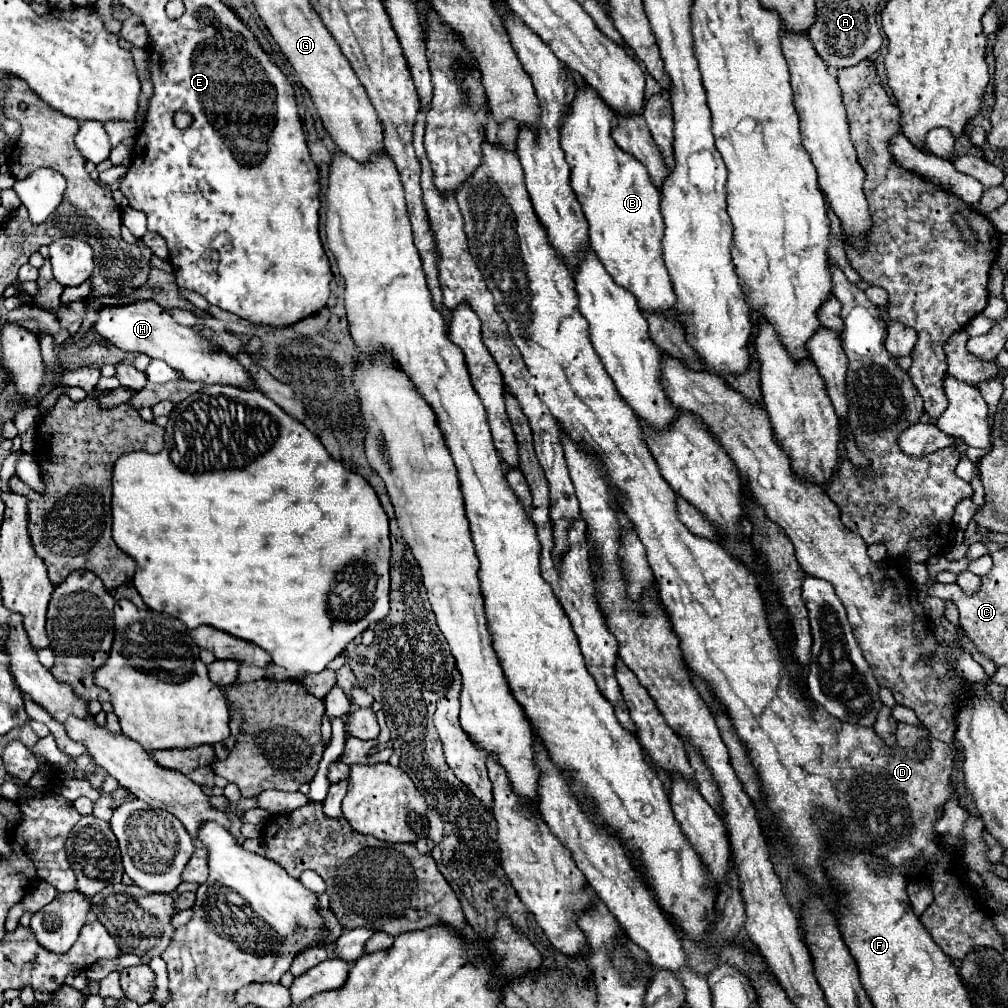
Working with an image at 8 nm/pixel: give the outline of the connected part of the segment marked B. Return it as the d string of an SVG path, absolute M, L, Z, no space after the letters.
M586 82L576 84L576 96L570 102L570 108L566 110L562 118L560 128L560 144L566 154L566 162L570 164L570 182L572 190L578 196L578 202L582 204L584 216L588 220L588 238L590 248L598 254L600 262L608 270L608 274L614 278L616 284L624 286L638 298L638 306L648 312L664 312L676 318L676 312L672 312L674 304L674 292L670 284L670 276L664 264L662 256L662 238L664 238L664 220L660 212L660 192L652 186L646 168L632 156L628 156L624 150L620 150L612 138L612 126L616 126L616 114L612 108L600 98L600 94L588 86Z

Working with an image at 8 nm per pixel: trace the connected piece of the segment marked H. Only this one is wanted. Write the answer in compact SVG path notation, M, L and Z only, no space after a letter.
M140 300L120 306L102 306L96 310L96 314L98 320L94 322L94 330L124 352L146 354L150 358L164 360L166 364L182 372L182 376L190 382L236 384L240 388L254 388L248 372L242 368L240 362L230 362L222 352L212 354L210 344L204 344L204 340L200 340L196 332L192 332L192 328L176 324L174 318L152 300Z

